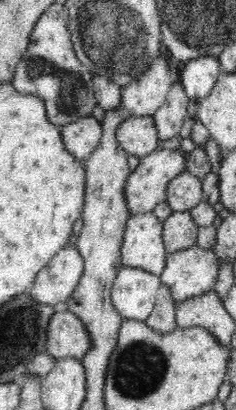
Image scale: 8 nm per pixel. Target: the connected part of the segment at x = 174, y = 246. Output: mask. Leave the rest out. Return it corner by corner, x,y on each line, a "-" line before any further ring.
172,212
163,221
164,248
168,253
197,246
198,227
190,212

